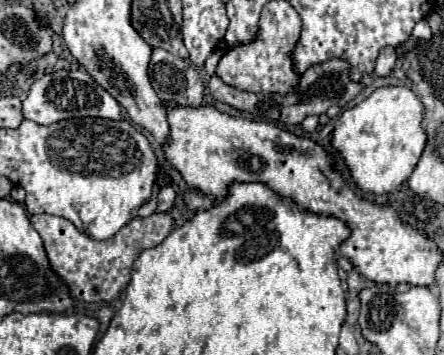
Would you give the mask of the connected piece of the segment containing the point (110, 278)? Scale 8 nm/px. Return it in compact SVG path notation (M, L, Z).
M49 214L31 216L33 228L39 232L51 270L65 280L71 298L81 302L109 302L129 282L131 266L135 258L149 248L155 248L171 232L173 218L169 214L153 214L149 218L133 218L109 240L93 240L85 232L79 232L69 220Z

